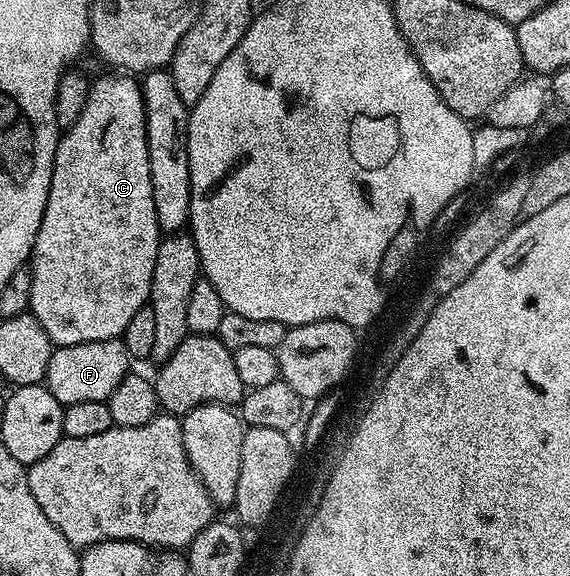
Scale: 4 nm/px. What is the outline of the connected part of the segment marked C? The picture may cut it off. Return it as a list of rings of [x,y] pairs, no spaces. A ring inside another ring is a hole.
[[[107,72],[104,78],[90,83],[83,110],[72,126],[62,131],[57,152],[53,160],[53,176],[49,184],[49,196],[45,200],[45,216],[41,220],[41,228],[37,232],[37,240],[31,249],[29,269],[31,272],[31,304],[29,313],[45,328],[52,347],[72,346],[73,344],[89,344],[97,340],[113,340],[122,338],[125,328],[129,328],[129,320],[143,306],[148,305],[153,280],[153,264],[157,264],[157,248],[161,241],[161,231],[157,224],[157,208],[153,208],[153,184],[149,176],[149,148],[145,136],[145,104],[143,88],[134,77],[124,76],[119,72]]]

